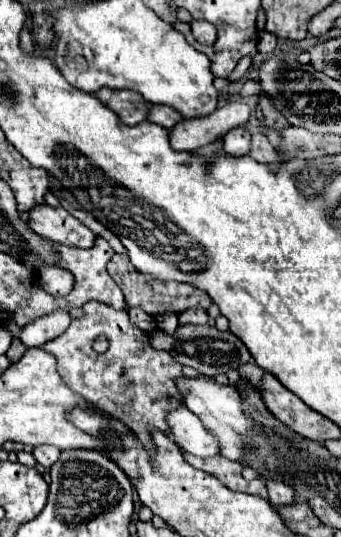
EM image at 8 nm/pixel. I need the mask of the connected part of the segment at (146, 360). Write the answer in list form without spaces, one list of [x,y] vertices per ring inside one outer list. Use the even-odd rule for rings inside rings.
[[[92,300],[84,306],[84,312],[84,318],[72,320],[64,334],[42,346],[56,358],[60,378],[88,404],[94,404],[100,410],[106,410],[110,416],[122,420],[142,444],[148,446],[150,442],[150,432],[146,428],[148,424],[154,424],[166,436],[170,436],[166,412],[184,404],[174,384],[174,378],[182,376],[182,364],[176,362],[168,352],[154,350],[148,334],[128,320],[128,310],[114,310]],[[100,334],[106,334],[110,342],[104,354],[92,350],[92,342]]]

